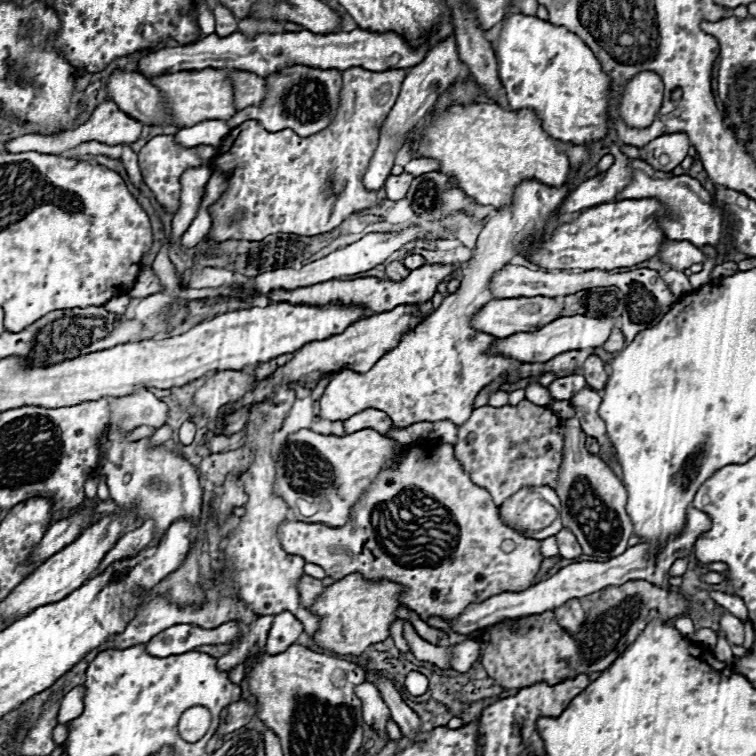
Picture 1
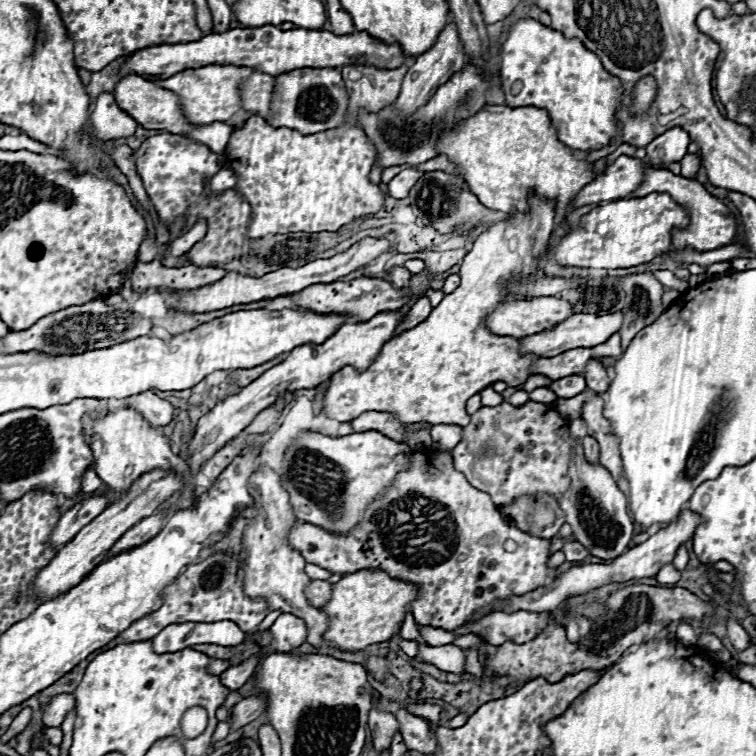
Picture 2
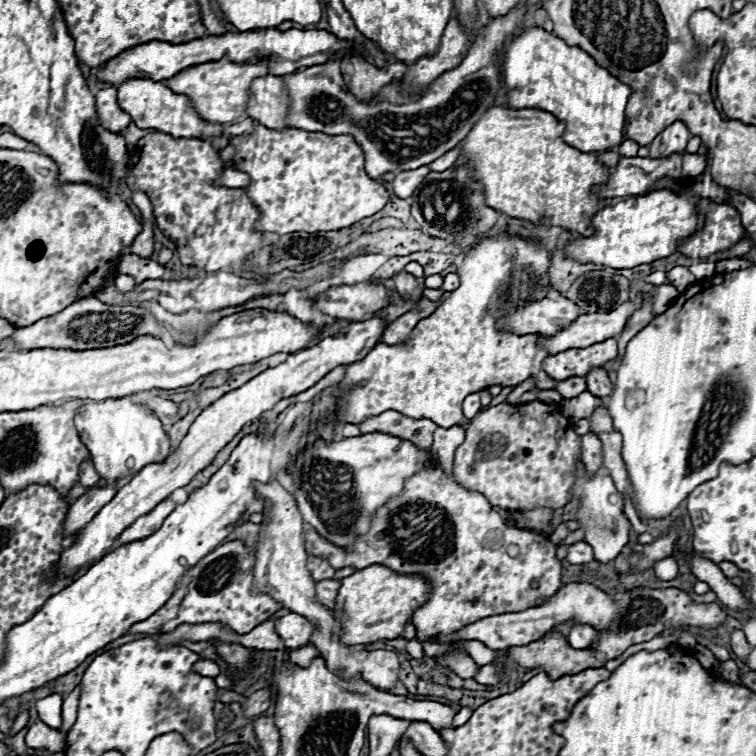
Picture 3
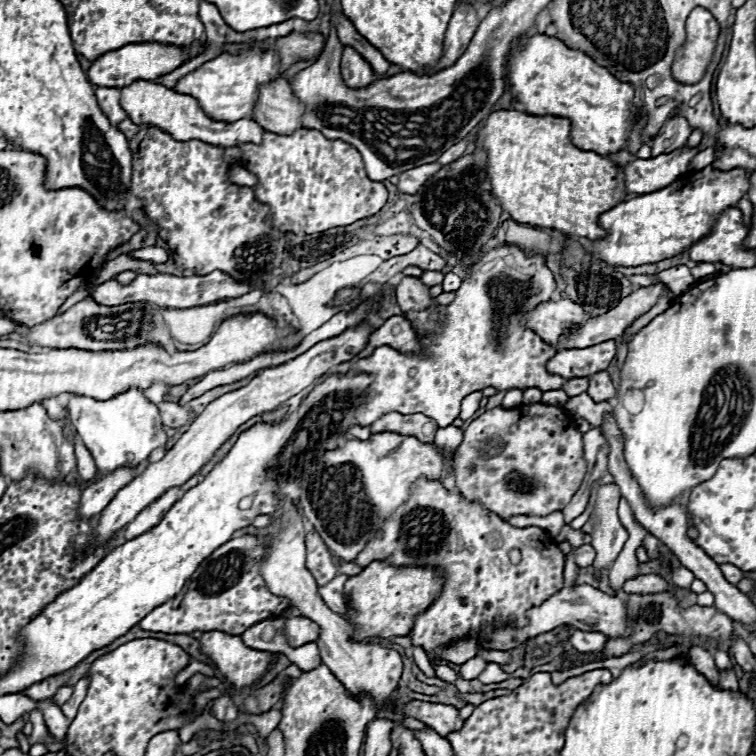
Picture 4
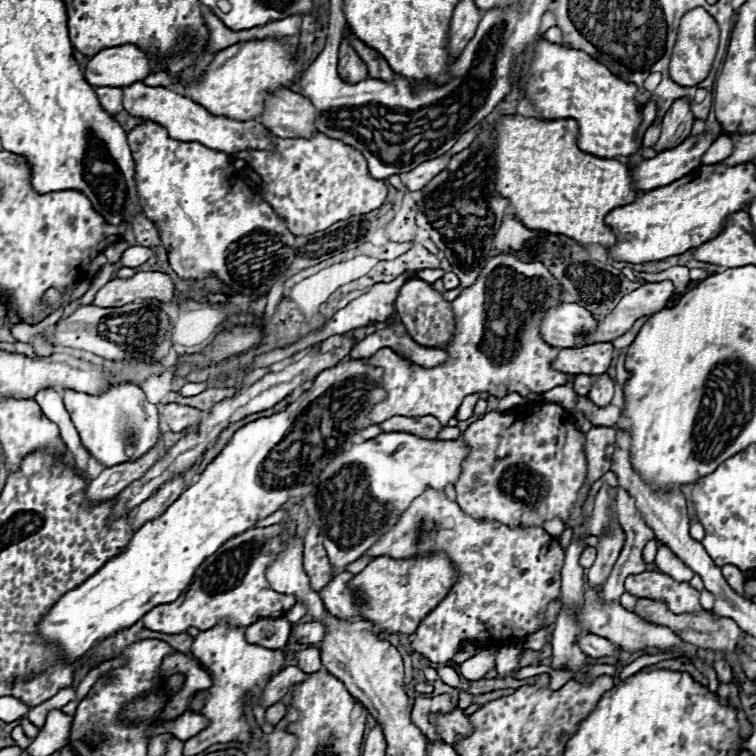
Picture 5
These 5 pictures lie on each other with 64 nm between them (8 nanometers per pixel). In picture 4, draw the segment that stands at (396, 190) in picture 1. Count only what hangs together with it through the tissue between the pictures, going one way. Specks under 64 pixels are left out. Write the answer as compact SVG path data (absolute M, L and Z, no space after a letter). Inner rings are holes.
M436 162L432 164L422 164L422 166L416 166L408 172L402 172L398 176L398 184L396 188L402 192L402 194L416 194L420 190L420 186L440 170L440 166Z

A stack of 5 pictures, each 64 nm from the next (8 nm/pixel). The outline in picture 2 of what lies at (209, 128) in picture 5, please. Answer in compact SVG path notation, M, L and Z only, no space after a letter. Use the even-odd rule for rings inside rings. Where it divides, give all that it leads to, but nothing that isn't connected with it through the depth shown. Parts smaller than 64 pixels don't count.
M130 74L130 76L124 76L120 82L116 82L116 86L114 86L114 98L116 98L116 104L126 114L130 114L142 128L168 130L170 134L186 134L192 128L196 128L194 124L190 124L190 122L184 120L184 116L180 112L178 96L174 96L170 90L160 88L156 82L144 80L142 76Z

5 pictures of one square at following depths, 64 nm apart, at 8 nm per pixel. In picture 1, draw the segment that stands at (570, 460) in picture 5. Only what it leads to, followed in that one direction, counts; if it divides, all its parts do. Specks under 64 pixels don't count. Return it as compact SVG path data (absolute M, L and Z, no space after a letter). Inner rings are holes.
M522 400L516 406L476 408L472 416L458 426L454 452L472 482L486 488L496 504L502 504L522 486L554 486L562 464L562 446L560 418L546 406Z

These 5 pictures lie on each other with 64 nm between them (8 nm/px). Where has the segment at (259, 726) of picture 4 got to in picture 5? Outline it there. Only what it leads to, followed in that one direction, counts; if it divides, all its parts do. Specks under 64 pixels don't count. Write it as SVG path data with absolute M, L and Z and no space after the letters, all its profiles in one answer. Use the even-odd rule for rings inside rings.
M278 702L278 704L274 704L274 706L270 706L268 710L266 710L266 724L270 724L270 726L276 726L282 718L284 718L284 714L286 714L286 706L284 706L284 702Z

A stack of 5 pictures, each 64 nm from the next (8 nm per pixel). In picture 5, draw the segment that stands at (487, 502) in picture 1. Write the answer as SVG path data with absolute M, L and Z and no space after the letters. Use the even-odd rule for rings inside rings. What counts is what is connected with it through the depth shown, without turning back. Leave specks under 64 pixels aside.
M426 488L416 500L412 500L412 504L398 516L398 522L376 542L372 544L372 548L368 548L366 556L370 558L378 558L378 556L390 556L394 560L406 560L406 558L414 558L414 556L426 556L426 554L432 554L432 552L444 552L448 554L448 558L452 560L456 572L460 572L460 576L456 578L456 584L450 588L450 592L446 594L446 598L418 624L416 632L414 632L414 640L412 640L412 648L420 654L424 654L430 662L436 662L436 664L446 664L448 660L452 660L452 656L458 652L458 646L464 644L464 642L472 642L472 644L492 644L492 642L504 642L504 640L510 640L510 642L520 642L520 638L526 638L528 634L534 634L536 630L540 630L540 624L542 624L542 610L548 602L556 600L560 596L560 570L562 570L562 564L564 564L564 550L560 548L558 540L554 540L550 534L546 534L542 528L508 528L506 524L500 524L496 520L492 522L486 522L486 520L476 520L472 516L468 516L466 512L462 512L462 508L456 504L456 500L450 500L446 498L444 492L436 492L434 488ZM514 560L520 560L518 566L514 566Z

